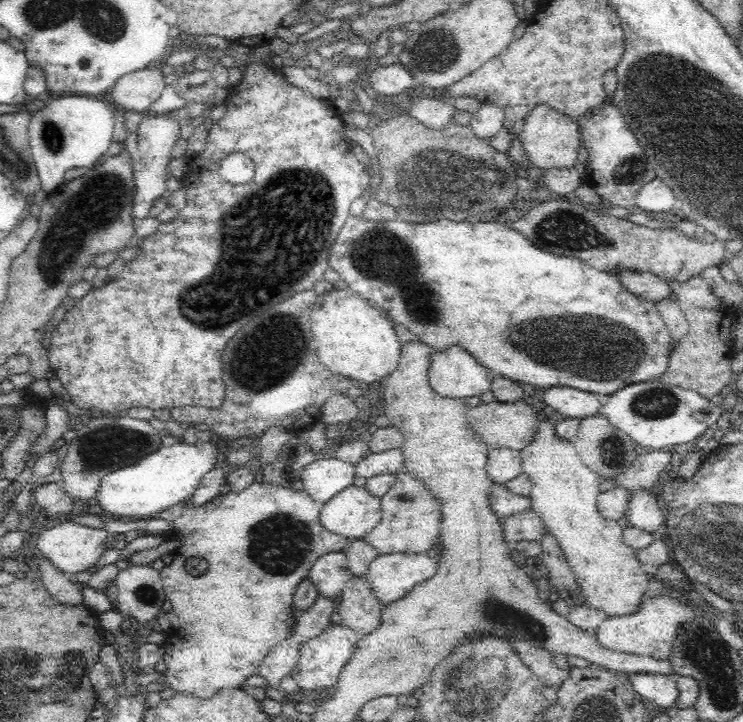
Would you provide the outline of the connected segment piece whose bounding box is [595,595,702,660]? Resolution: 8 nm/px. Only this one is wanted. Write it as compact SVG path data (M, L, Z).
M658 595L642 599L636 614L606 617L595 632L599 645L608 650L664 660L672 652L673 642L680 626L698 619L702 617L697 616L690 605L684 605L678 599L669 596Z

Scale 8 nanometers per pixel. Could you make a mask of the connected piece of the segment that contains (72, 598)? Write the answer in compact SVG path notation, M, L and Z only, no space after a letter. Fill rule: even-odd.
M45 557L34 558L32 564L38 565L41 581L54 601L64 605L81 605L83 596L81 590L70 581L64 573L52 565Z

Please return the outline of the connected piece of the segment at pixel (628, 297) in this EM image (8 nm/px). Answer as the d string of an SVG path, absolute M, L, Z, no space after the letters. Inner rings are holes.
M350 215L332 245L328 262L329 267L340 274L350 290L358 292L368 302L372 302L388 318L400 322L404 328L413 332L421 343L427 344L433 352L446 350L450 346L461 346L493 374L515 382L532 384L538 388L560 385L610 396L624 386L660 378L666 372L669 356L674 350L668 327L652 301L628 292L622 287L616 275L596 270L580 259L548 254L544 250L538 250L522 234L518 234L516 230L504 228L498 222L476 222L474 226L466 222L448 222L448 220L442 220L436 224L412 223L404 222L400 218L374 222L364 220L361 216Z

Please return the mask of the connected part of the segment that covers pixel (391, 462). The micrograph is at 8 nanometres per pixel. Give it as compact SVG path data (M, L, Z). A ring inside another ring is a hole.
M401 447L382 452L371 453L354 464L355 477L373 478L378 474L390 474L403 470L403 452Z

